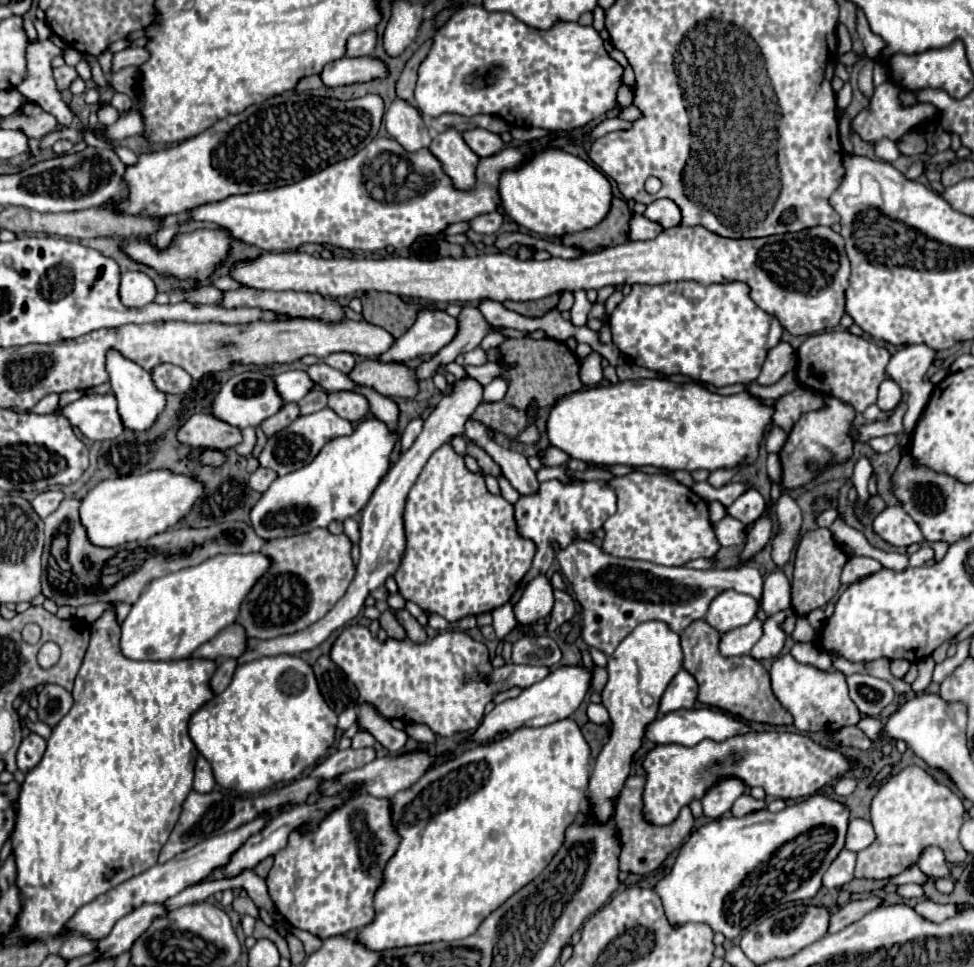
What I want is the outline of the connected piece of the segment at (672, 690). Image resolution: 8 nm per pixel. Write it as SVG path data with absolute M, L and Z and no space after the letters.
M680 670L674 680L668 684L662 700L660 700L660 712L668 714L680 708L692 708L696 702L696 694L698 694L698 684L694 680L694 676L686 670Z

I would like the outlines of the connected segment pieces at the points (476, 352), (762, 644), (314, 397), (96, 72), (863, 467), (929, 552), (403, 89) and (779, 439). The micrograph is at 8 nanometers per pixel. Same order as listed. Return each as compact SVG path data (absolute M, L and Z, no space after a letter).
M476 347L470 352L462 353L457 356L455 362L461 366L474 365L480 366L488 362L487 354L480 347Z
M788 608L784 612L776 612L776 614L770 614L766 620L764 620L764 634L762 638L754 644L750 656L756 658L756 660L764 660L764 658L774 658L778 656L778 652L782 650L784 646L784 640L786 640L786 632L782 630L782 622L792 616L794 610Z
M314 388L314 390L310 390L310 392L298 402L298 406L300 406L300 412L302 412L302 414L318 412L318 410L322 410L322 408L328 406L328 394L326 394L324 390L320 390L320 388Z
M82 54L82 58L86 58L86 60L92 64L92 80L94 80L99 88L105 87L106 84L108 84L108 80L106 80L106 76L104 76L100 64L98 64L98 58L88 56L88 54Z
M862 456L856 460L854 464L854 474L852 474L852 482L854 482L854 488L858 492L858 498L862 500L862 504L866 504L868 500L868 480L872 476L872 462L870 458Z
M924 546L924 548L920 548L918 552L914 552L910 556L910 566L922 566L922 564L926 564L932 558L934 558L934 550L930 546Z
M430 40L424 42L416 50L416 54L406 62L406 66L404 66L404 70L402 70L402 74L400 74L398 82L396 82L396 96L400 100L404 100L404 102L412 102L414 100L412 92L414 92L414 86L416 86L416 70L420 66L420 62L424 60L424 56L428 54L428 48L430 48Z
M770 426L768 436L766 436L766 450L768 452L780 452L784 442L786 442L786 432L780 426Z

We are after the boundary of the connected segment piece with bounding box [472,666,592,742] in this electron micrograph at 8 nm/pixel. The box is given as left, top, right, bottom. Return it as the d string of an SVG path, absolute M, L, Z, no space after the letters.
M560 666L554 672L550 672L544 680L532 684L530 688L524 688L520 696L496 704L496 708L488 716L484 716L472 740L488 742L496 734L510 734L524 726L548 726L552 722L566 720L580 706L590 688L592 688L592 670L588 666Z

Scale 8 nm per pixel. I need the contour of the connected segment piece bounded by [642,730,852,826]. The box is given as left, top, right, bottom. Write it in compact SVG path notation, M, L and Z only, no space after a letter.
M750 731L724 742L702 740L692 748L682 744L656 744L642 762L646 772L642 814L652 826L670 826L684 806L690 806L692 800L702 800L708 788L714 788L728 776L742 780L748 788L764 788L770 798L806 798L816 794L832 778L842 776L850 766L850 760L840 752L822 748L808 736L795 732Z

